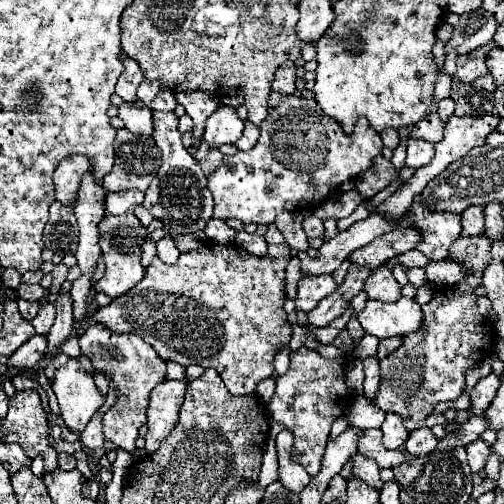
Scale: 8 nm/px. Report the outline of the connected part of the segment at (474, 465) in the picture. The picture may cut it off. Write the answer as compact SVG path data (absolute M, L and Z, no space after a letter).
M481 438L471 442L467 446L467 462L471 466L471 472L481 472L485 468L489 454L491 454L491 446L487 442L483 442Z

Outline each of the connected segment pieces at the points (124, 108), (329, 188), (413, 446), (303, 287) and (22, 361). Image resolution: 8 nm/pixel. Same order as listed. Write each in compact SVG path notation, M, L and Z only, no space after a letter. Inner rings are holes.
M139 100L135 102L123 102L119 106L119 118L125 122L125 128L139 136L151 136L153 134L153 112L143 106Z
M271 92L269 96L269 114L259 126L261 138L255 148L247 152L237 152L235 156L225 156L223 164L209 176L209 190L215 200L215 218L227 220L237 218L245 224L273 224L277 214L289 210L295 212L307 206L319 206L327 200L343 182L355 180L361 172L373 166L373 158L381 154L383 142L381 136L369 128L369 124L361 118L357 122L355 134L349 138L333 118L321 112L317 102L303 96L283 96L279 92Z
M417 428L409 432L409 440L405 442L405 450L411 456L425 456L437 448L439 440L433 436L431 428Z
M329 274L301 276L299 286L297 286L295 306L297 306L297 310L309 312L309 310L313 310L313 306L317 306L319 300L323 300L329 294L333 294L335 290L337 290L337 284L335 284L333 276L329 276Z
M39 334L33 336L17 350L17 354L13 354L7 360L7 368L21 368L21 370L33 368L41 360L41 354L45 354L45 342L47 342L45 336L39 336Z

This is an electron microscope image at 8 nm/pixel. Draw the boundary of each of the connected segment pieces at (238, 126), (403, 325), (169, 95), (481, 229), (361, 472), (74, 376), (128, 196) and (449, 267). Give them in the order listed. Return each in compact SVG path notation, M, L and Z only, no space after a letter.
M221 106L209 118L205 126L205 142L211 148L219 148L223 144L235 144L243 134L243 122L237 118L235 108Z
M401 298L395 304L367 300L365 310L359 314L359 322L367 334L383 340L419 332L423 326L423 312L413 298Z
M161 90L155 100L151 102L151 110L167 110L167 112L173 112L177 106L177 100L173 96L173 92L167 92L167 90Z
M471 206L461 214L461 236L481 236L485 234L485 214L481 206Z
M355 454L353 458L351 458L351 462L353 462L353 474L357 476L357 478L361 478L361 480L365 480L369 486L373 486L375 490L381 490L383 488L383 480L381 480L381 476L379 476L379 472L377 472L377 462L373 462L373 460L369 460L369 458L361 458L359 454Z
M71 358L65 366L55 370L53 392L59 400L61 418L73 432L81 432L105 402L93 376L81 368L77 358Z
M139 190L115 192L115 194L107 194L105 212L107 214L125 214L125 212L133 212L141 204L143 204L143 192L139 192Z
M445 260L445 262L431 262L425 268L425 274L431 284L439 286L439 284L457 284L459 280L463 280L469 274L469 270L457 262Z

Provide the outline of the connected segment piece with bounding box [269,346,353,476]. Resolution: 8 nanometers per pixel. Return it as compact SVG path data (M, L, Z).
M307 346L291 352L289 358L289 370L277 378L277 390L269 402L269 410L271 418L285 424L285 428L289 428L295 436L293 460L315 476L321 468L331 424L345 414L345 408L353 400L347 386L347 368L343 362L323 358L317 350Z

